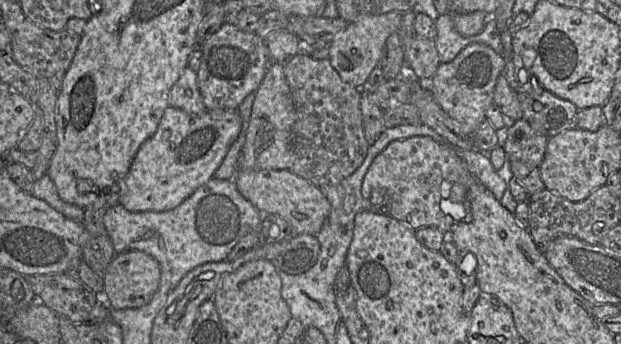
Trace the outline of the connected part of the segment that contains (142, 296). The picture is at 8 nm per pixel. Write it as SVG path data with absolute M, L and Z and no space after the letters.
M136 250L118 254L103 274L103 299L111 310L141 308L147 305L157 292L160 278L160 265L152 256Z

